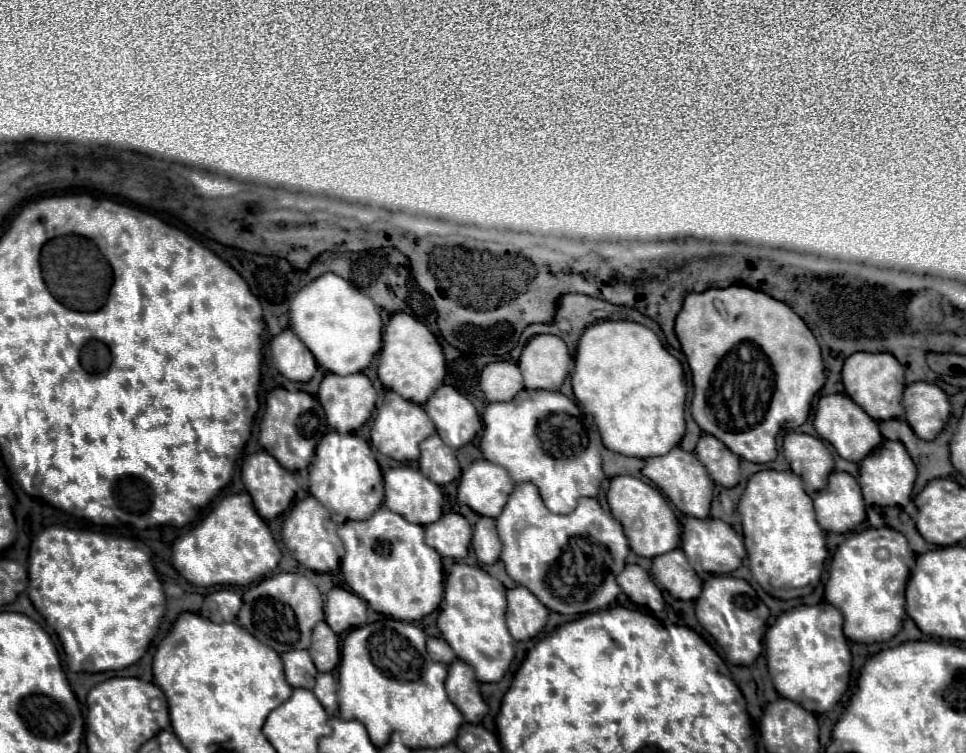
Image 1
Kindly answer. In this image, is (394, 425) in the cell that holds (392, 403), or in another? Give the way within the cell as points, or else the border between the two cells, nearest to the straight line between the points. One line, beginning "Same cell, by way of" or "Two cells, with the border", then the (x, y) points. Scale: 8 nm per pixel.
Same cell, by way of (390, 415)

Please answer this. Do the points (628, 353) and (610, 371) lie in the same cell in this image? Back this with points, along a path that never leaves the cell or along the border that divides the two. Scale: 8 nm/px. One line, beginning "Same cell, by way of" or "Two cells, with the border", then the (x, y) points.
Same cell, by way of (616, 363)

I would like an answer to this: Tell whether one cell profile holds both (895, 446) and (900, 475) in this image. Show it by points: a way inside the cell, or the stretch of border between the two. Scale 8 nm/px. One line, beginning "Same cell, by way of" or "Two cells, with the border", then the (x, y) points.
Same cell, by way of (898, 461)

